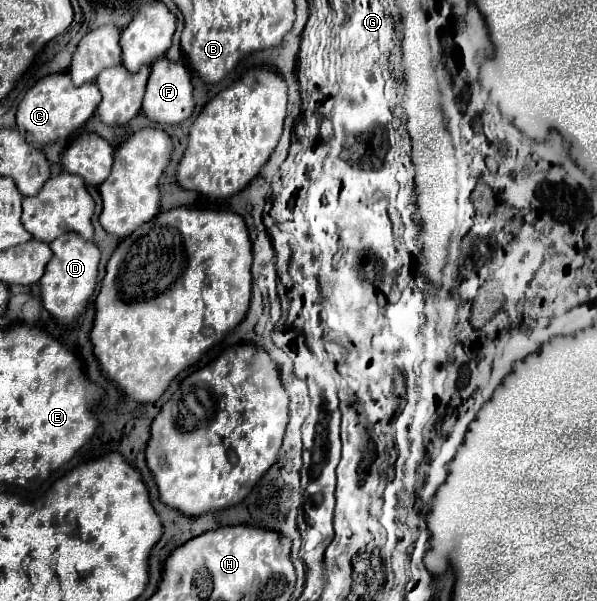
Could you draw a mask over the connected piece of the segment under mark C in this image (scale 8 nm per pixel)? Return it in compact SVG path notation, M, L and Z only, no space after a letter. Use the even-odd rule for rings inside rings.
M68 73L46 75L32 89L28 89L24 99L20 101L16 111L16 127L26 137L26 141L30 141L40 149L48 143L68 139L74 131L78 131L94 115L98 101L100 101L100 91L94 83L76 87L70 81Z

